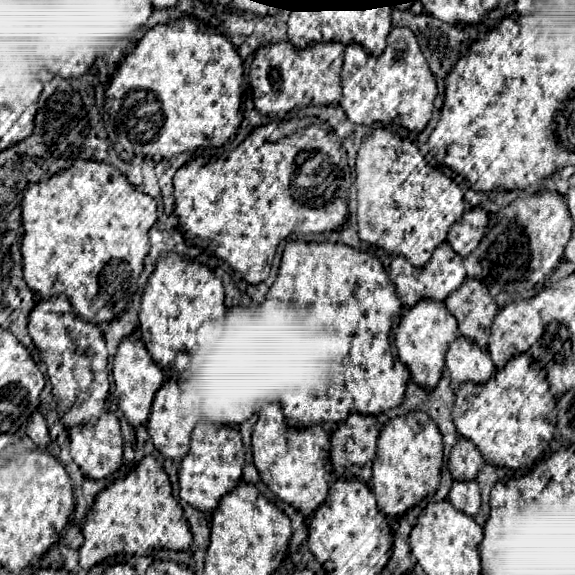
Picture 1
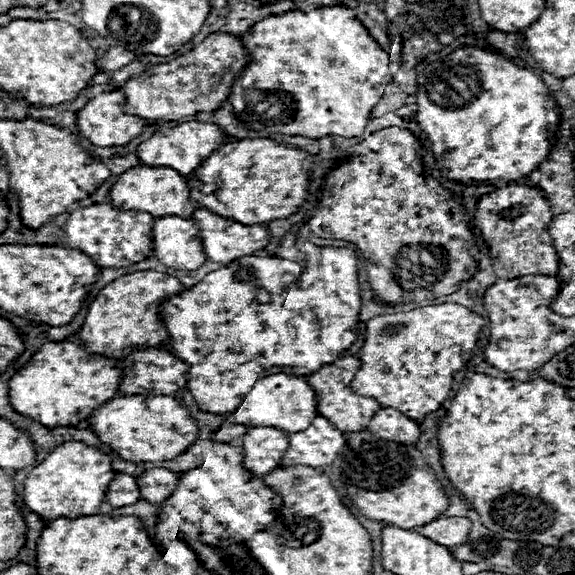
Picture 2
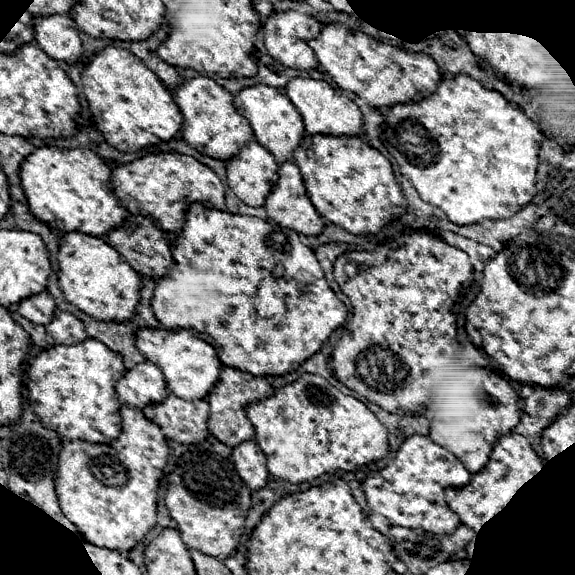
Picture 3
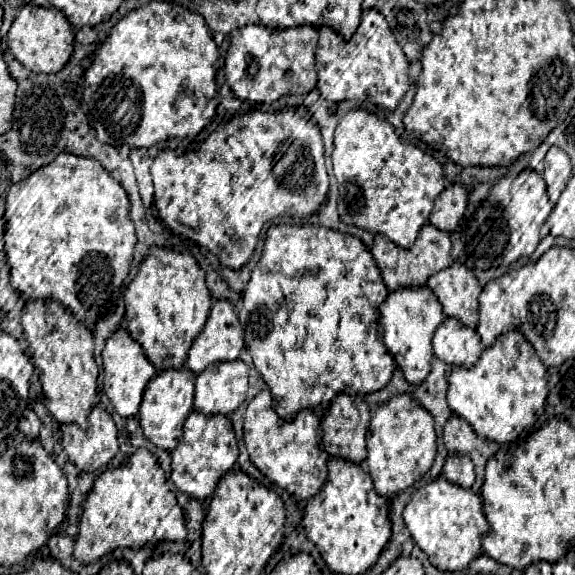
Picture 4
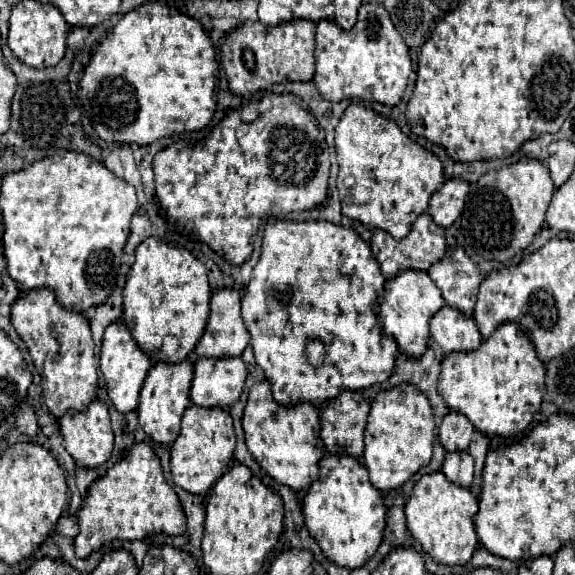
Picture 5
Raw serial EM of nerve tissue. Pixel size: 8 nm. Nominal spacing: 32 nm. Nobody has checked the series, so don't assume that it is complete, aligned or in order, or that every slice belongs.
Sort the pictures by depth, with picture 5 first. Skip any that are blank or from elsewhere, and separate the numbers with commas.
5, 1, 2, 3, 4

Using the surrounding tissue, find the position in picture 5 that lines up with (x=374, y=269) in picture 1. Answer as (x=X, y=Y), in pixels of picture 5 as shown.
(x=356, y=246)

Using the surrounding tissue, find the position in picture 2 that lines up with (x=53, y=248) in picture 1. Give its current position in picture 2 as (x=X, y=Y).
(x=299, y=42)

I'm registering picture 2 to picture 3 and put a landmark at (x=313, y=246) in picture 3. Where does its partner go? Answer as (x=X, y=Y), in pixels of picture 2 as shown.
(x=271, y=251)

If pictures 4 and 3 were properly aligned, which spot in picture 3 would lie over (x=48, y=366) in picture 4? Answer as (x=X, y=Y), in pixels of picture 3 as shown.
(x=376, y=51)

